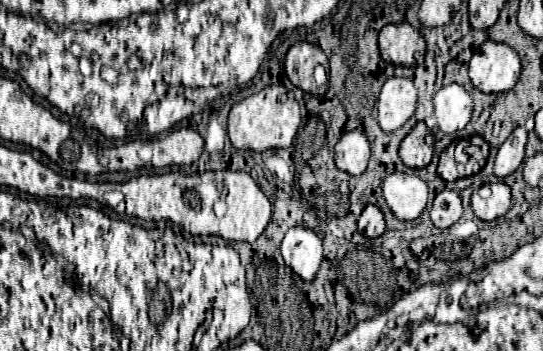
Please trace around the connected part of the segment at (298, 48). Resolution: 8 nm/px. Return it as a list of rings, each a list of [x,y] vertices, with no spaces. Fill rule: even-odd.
[[[307,41],[293,45],[287,51],[287,57],[285,57],[285,71],[287,71],[289,81],[295,87],[303,89],[305,93],[323,95],[327,91],[327,87],[317,87],[317,83],[313,79],[313,67],[317,63],[321,63],[325,67],[329,63],[319,45],[313,45],[313,43],[307,43]]]

